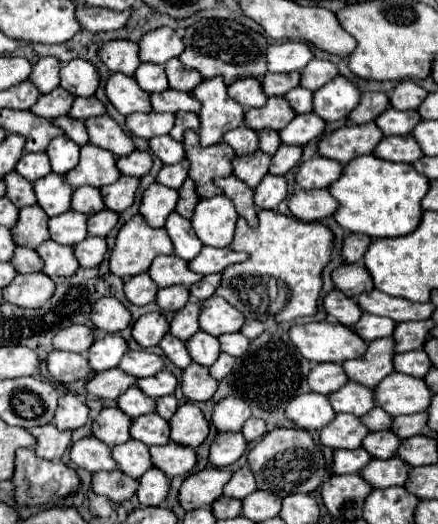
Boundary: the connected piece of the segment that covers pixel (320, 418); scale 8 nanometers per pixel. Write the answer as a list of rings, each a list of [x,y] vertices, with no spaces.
[[[319,393],[297,395],[285,409],[285,417],[299,429],[321,429],[333,419],[333,415],[335,411],[331,409],[331,403]]]

